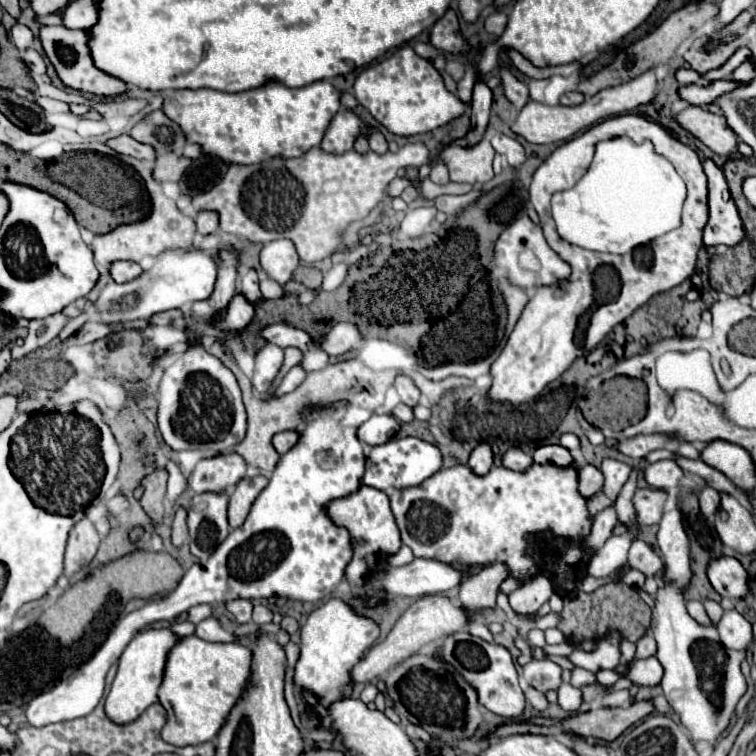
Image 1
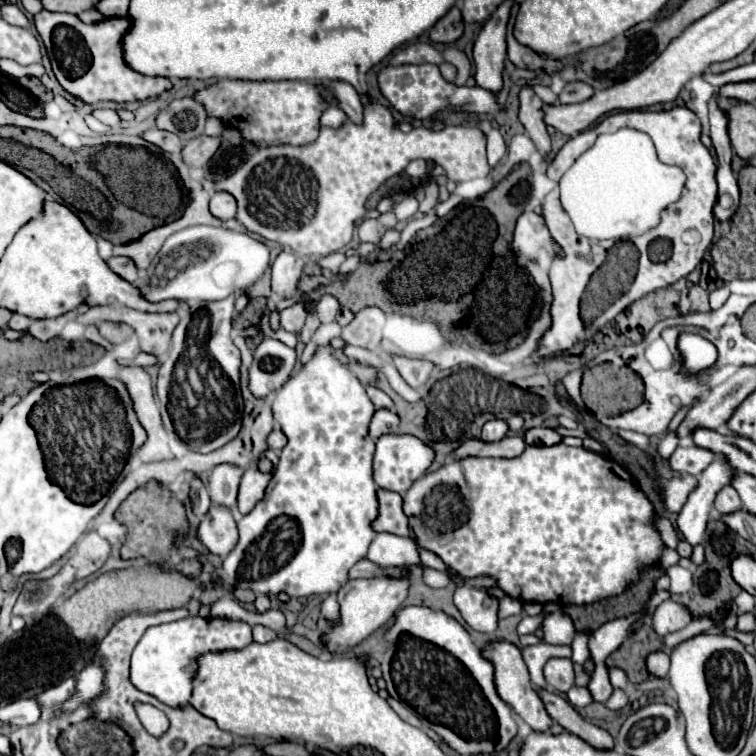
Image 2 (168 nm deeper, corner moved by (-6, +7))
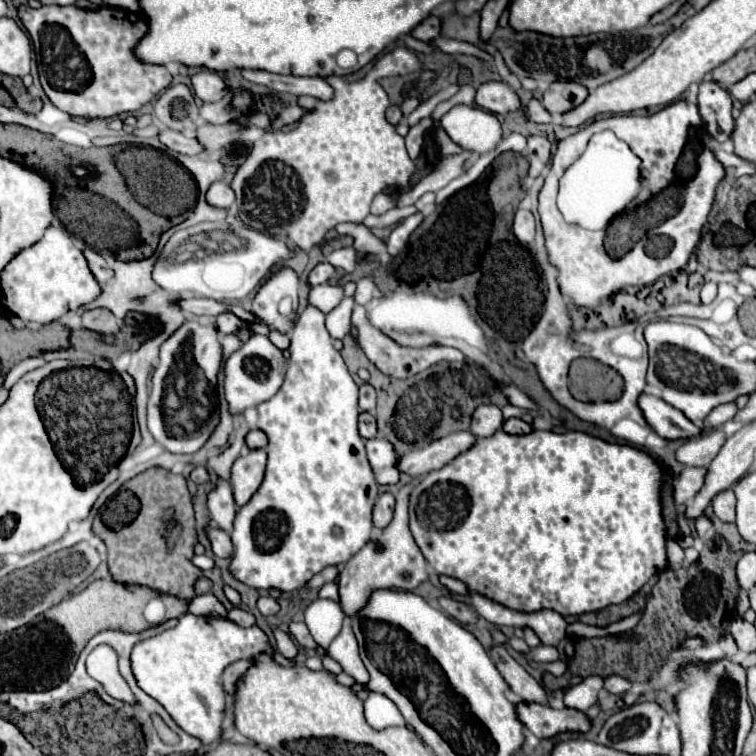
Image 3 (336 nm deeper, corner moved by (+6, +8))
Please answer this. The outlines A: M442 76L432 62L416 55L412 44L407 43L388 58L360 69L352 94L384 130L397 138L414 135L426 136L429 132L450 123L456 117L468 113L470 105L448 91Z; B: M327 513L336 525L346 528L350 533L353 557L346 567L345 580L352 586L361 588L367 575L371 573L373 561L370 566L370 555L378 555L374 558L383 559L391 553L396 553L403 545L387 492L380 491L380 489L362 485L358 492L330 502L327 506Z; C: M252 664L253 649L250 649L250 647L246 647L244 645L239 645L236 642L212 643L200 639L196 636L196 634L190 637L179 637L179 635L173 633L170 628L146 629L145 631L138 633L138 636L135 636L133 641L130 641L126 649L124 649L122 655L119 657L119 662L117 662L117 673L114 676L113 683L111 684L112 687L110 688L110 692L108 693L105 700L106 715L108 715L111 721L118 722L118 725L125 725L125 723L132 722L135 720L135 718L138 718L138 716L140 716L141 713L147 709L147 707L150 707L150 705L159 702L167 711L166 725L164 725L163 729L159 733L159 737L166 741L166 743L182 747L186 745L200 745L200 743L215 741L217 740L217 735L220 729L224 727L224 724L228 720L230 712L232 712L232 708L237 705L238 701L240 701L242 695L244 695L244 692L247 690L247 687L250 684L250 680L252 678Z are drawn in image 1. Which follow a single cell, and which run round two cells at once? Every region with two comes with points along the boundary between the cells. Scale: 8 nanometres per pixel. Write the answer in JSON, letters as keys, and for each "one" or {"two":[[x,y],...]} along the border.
{"A":"one","B":"one","C":{"two":[[182,637],[169,651],[167,656],[164,675],[157,690],[159,701]]}}

